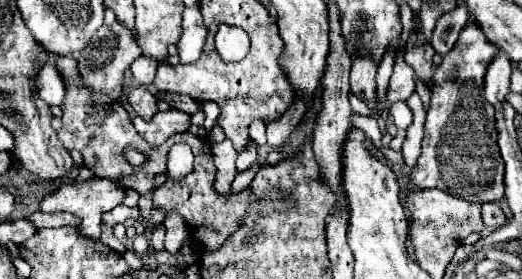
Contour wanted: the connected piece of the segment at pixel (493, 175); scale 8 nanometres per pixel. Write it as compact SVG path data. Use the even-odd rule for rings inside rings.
M469 19L461 29L455 47L443 57L443 63L433 77L435 87L431 91L431 107L425 121L423 153L411 169L411 183L417 189L447 189L451 195L459 195L473 203L503 199L505 163L497 145L495 109L483 95L483 75L497 53L499 49L489 43L483 29ZM453 69L459 71L455 79L451 79Z

